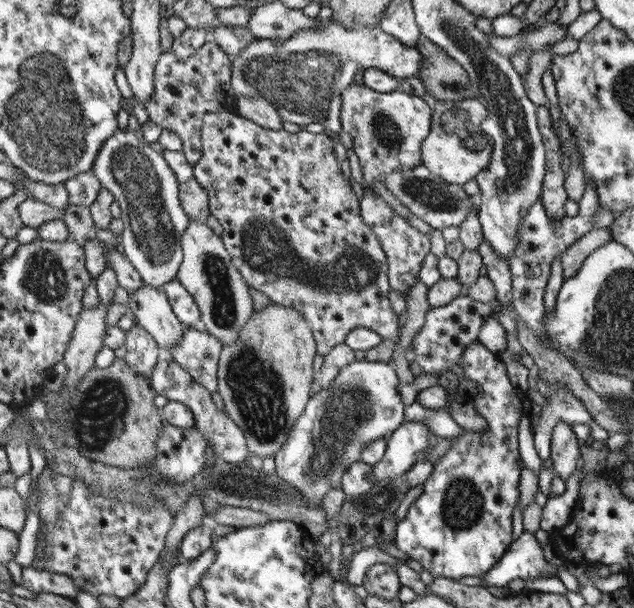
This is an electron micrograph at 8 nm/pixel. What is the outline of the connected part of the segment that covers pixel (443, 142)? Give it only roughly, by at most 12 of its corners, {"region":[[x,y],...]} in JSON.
{"region":[[474,97],[431,102],[422,164],[462,186],[494,148]]}

